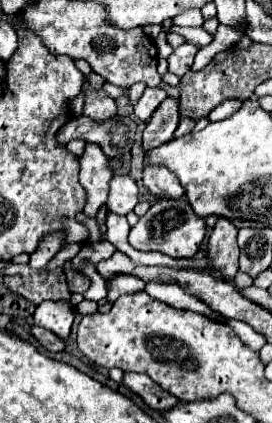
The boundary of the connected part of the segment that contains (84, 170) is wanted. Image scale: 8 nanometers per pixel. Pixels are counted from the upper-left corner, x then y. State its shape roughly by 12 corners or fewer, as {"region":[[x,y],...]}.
{"region":[[85,145],[79,181],[87,193],[83,209],[95,217],[107,201],[113,171],[99,145]]}

